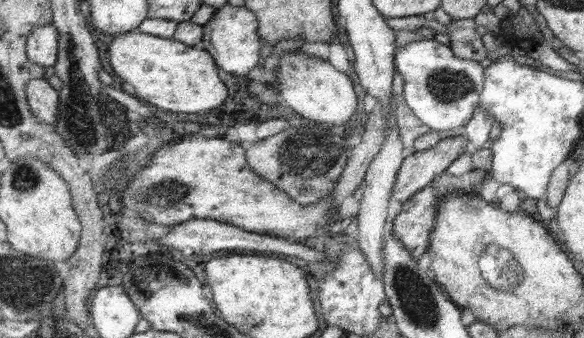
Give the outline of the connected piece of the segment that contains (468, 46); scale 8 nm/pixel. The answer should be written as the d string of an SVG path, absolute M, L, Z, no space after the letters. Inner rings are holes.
M464 19L450 21L447 24L449 32L449 45L452 46L453 52L460 58L481 61L487 58L487 49L483 45L483 39L477 31L475 19Z

